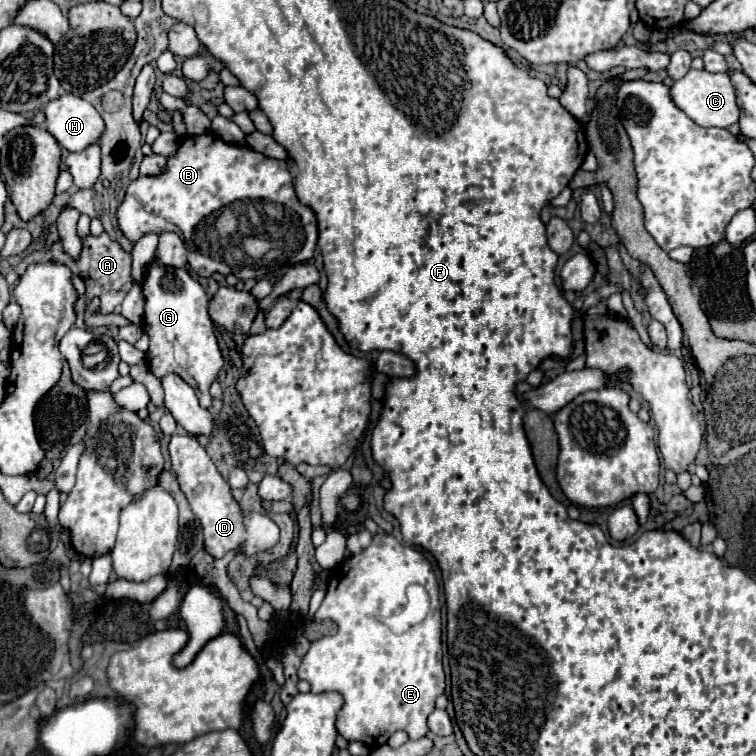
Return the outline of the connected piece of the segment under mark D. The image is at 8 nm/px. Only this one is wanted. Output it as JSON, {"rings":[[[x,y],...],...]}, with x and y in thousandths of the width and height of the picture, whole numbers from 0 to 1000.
{"rings":[[[230,574],[225,582],[225,603],[230,624],[235,627],[235,638],[241,651],[246,653],[254,677],[267,693],[270,701],[270,728],[283,738],[294,738],[302,728],[320,722],[325,735],[336,735],[360,725],[368,717],[368,696],[349,680],[323,680],[315,664],[304,653],[302,638],[291,630],[283,611],[272,601],[272,595],[254,577]]]}

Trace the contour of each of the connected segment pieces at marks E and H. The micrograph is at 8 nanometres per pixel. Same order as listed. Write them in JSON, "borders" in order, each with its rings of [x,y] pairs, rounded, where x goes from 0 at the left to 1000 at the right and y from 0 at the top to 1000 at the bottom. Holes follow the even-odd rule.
{"borders":[[[[497,706],[484,728],[458,738],[442,754],[444,757],[434,765],[431,791],[418,807],[415,820],[439,820],[447,833],[410,852],[394,884],[394,897],[410,902],[415,918],[452,918],[455,931],[444,947],[444,966],[460,981],[474,979],[487,989],[497,989],[511,984],[524,966],[540,968],[542,979],[563,974],[563,950],[574,939],[577,921],[587,918],[590,907],[579,770],[569,743],[558,730],[529,720],[521,709]],[[542,772],[563,775],[571,807],[569,815],[563,815],[558,825],[542,831],[542,836],[521,839],[500,817],[526,810],[529,799],[537,796],[537,778]],[[471,786],[484,786],[484,794],[495,794],[495,799],[489,799],[495,815],[476,807],[479,794]]],[[[82,122],[74,132],[66,132],[56,148],[61,153],[61,172],[90,201],[106,201],[130,188],[138,172],[138,159],[127,143],[106,127],[90,122]]]]}

